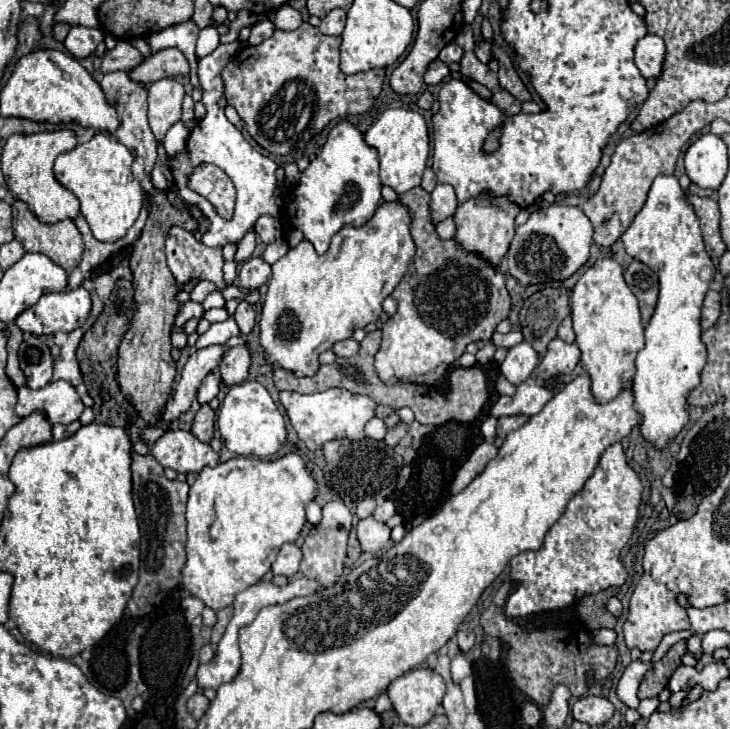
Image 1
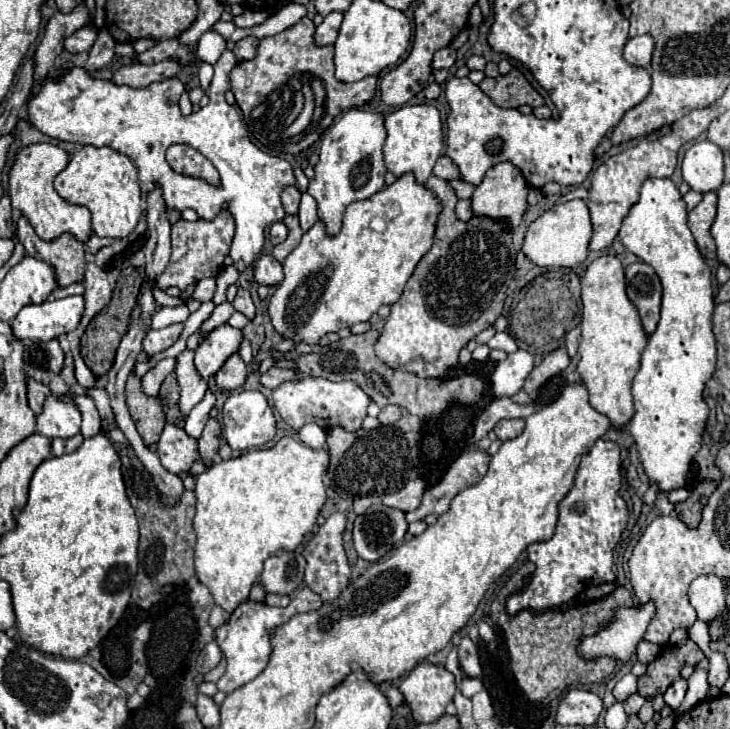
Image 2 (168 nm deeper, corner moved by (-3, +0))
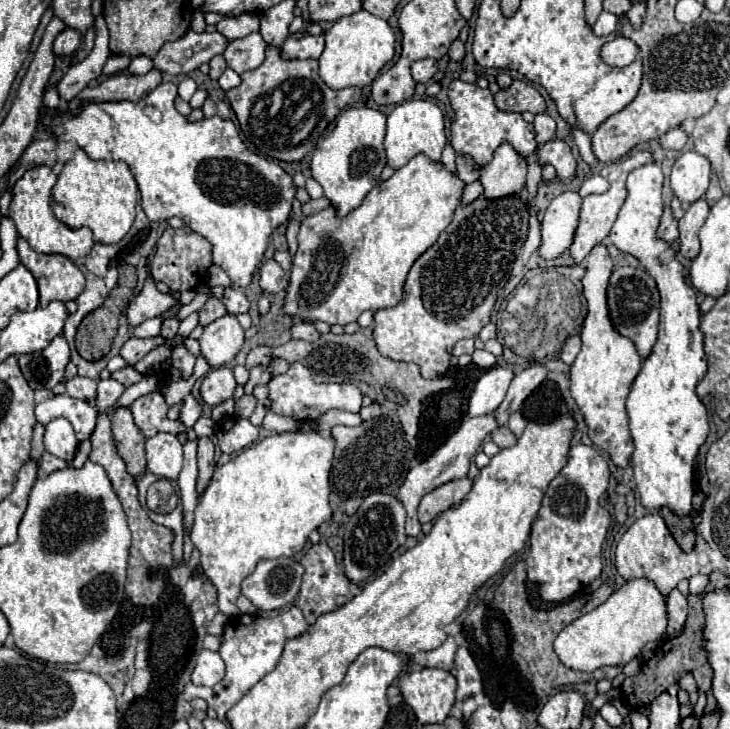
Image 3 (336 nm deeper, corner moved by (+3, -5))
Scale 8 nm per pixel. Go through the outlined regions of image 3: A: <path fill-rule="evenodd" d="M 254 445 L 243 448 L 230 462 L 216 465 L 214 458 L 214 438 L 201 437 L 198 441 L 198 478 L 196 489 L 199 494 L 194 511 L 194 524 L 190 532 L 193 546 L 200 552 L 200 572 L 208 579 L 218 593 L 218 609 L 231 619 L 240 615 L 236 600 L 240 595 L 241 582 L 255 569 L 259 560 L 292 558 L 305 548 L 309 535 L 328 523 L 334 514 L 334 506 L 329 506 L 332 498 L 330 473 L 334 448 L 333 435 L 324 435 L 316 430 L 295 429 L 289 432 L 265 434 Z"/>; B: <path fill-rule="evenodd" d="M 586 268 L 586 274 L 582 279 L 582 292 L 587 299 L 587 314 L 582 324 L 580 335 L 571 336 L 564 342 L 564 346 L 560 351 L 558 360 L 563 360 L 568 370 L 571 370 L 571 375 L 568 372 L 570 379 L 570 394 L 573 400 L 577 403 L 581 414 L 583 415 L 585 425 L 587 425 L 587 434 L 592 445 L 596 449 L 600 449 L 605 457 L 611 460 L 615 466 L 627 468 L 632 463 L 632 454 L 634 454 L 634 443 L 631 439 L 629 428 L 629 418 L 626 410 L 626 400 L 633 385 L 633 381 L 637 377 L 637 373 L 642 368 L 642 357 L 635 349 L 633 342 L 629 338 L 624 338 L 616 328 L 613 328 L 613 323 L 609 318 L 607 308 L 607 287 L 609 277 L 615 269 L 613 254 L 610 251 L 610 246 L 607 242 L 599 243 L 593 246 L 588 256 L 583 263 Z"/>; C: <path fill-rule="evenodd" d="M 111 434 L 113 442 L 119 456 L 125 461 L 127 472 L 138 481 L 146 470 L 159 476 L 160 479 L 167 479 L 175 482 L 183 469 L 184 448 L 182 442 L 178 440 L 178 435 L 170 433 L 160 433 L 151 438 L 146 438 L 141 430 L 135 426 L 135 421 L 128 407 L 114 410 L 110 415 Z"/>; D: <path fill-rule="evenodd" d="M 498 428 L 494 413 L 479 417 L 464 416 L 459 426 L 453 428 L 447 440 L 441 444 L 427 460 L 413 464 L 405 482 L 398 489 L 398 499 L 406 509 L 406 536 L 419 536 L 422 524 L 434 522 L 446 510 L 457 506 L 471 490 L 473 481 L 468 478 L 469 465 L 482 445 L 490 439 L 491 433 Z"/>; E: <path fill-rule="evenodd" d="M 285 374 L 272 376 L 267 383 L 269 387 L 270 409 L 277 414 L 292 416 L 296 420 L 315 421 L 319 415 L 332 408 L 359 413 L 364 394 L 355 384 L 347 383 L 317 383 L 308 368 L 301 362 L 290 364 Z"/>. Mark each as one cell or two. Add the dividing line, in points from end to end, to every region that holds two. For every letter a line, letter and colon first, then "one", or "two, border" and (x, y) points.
A: two, border (216, 465), (209, 483), (200, 497)
B: two, border (580, 335), (580, 350), (568, 367)
C: two, border (146, 438), (144, 442), (146, 468)
D: two, border (466, 477), (442, 483), (420, 498), (415, 512), (421, 525)
E: one

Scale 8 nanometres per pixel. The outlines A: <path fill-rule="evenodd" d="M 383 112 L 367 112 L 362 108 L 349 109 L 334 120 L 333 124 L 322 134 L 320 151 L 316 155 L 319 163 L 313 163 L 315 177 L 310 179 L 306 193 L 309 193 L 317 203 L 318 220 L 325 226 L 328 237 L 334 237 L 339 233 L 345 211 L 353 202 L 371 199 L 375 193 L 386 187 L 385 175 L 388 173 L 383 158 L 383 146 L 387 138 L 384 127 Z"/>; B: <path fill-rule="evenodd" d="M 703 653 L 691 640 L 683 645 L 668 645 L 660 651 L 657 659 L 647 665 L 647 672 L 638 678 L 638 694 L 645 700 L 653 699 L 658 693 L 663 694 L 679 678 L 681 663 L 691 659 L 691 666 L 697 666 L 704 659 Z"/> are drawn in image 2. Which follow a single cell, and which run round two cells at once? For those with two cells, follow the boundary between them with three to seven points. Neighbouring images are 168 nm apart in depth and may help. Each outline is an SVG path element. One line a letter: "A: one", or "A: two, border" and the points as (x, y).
A: one
B: one

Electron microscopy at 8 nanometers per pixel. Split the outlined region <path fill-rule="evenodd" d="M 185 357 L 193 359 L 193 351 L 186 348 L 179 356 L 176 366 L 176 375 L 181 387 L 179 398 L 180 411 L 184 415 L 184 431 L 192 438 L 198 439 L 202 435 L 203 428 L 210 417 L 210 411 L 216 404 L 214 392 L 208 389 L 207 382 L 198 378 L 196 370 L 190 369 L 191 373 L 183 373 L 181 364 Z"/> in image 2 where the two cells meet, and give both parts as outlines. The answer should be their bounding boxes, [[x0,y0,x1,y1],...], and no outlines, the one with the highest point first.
[[176,348,207,416],[184,389,216,439]]

